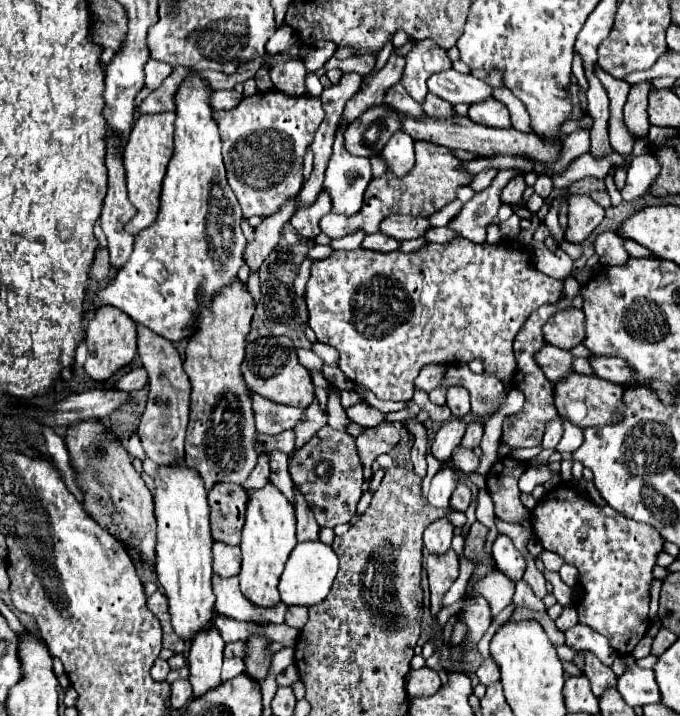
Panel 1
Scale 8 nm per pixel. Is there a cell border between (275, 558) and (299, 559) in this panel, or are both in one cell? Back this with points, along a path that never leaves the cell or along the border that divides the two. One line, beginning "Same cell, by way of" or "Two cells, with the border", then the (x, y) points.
Two cells, with the border (280, 602), (279, 581), (283, 574), (285, 563), (298, 542)

